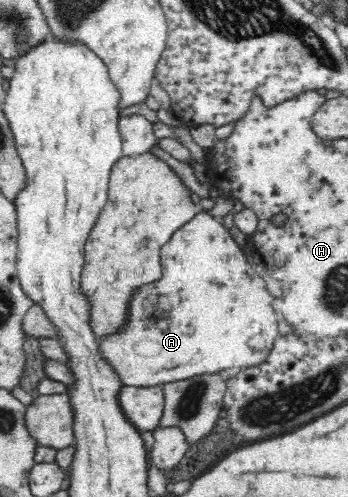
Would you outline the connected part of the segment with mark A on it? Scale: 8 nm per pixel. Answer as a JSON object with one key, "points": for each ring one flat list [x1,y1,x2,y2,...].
{"points":[[207,211,197,212,185,225,181,225,173,233,169,243,163,247,163,257,161,257,163,279,161,279,161,283,155,283,155,285,149,285,147,289,143,289,143,293,139,293,139,301,135,301,135,329,127,325,121,335,109,337,107,341,103,341,97,347,97,357,111,370,111,374,119,380,121,386,162,386,176,383,176,381,187,380,191,377,198,377,199,375,218,374,221,371,228,371,234,368,249,368,259,365,259,362,267,359,267,354,271,351,274,341,278,337,278,323,273,307,271,307,273,299,271,299,271,293,267,293,265,281,261,277,257,277,257,273,251,269,251,264,245,261,245,256,245,250,239,247,235,240,231,238,229,230,223,226,221,219,207,214]]}

